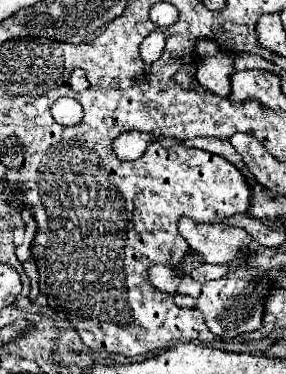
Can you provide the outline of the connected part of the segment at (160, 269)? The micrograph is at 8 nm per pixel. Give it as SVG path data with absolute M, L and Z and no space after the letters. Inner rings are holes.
M149 263L147 271L149 271L149 281L153 283L153 287L157 287L157 289L161 289L161 291L169 291L167 285L165 285L165 281L175 279L175 269L173 269L173 267Z

